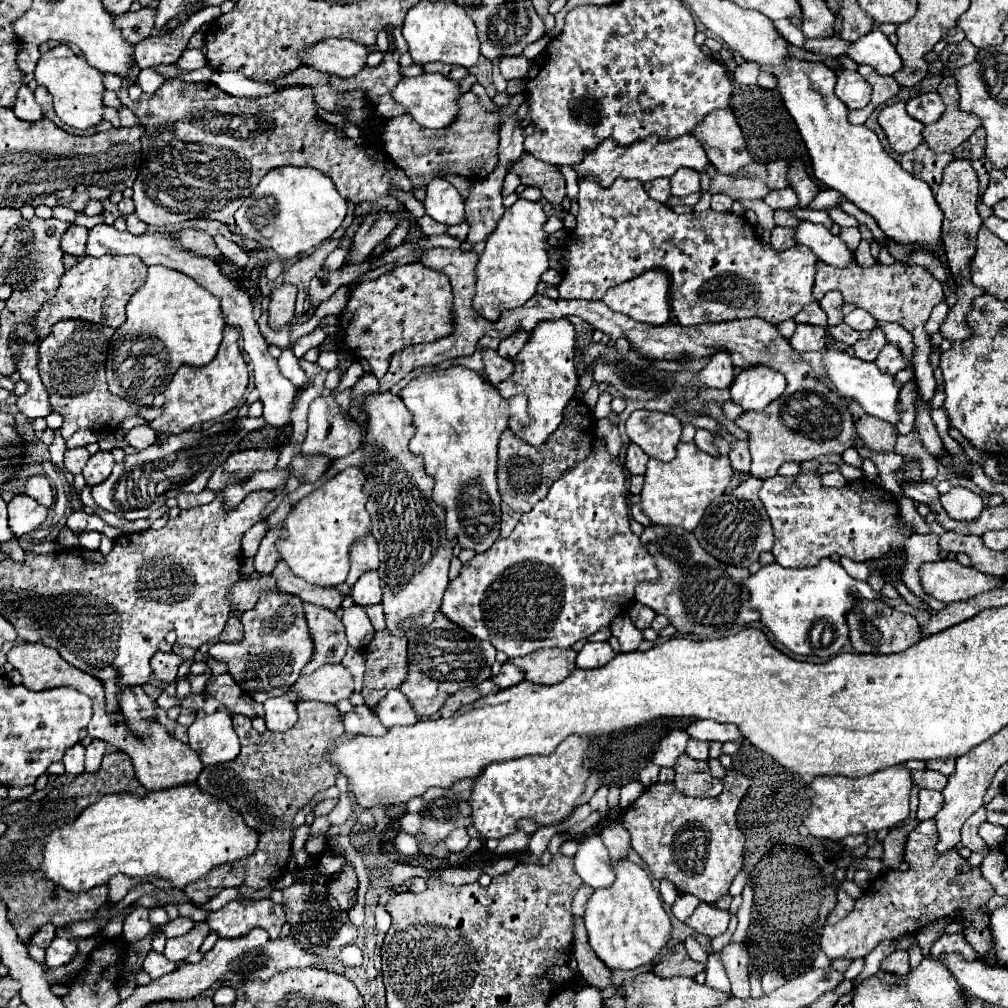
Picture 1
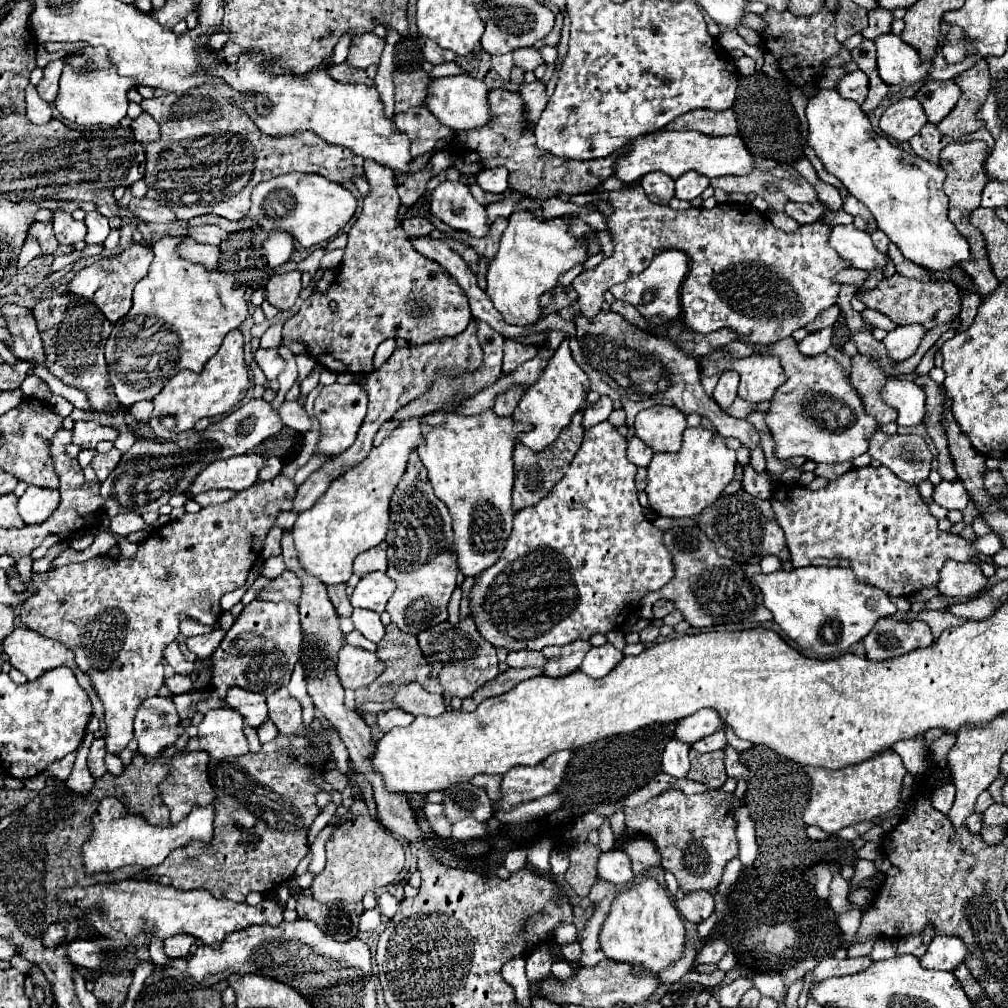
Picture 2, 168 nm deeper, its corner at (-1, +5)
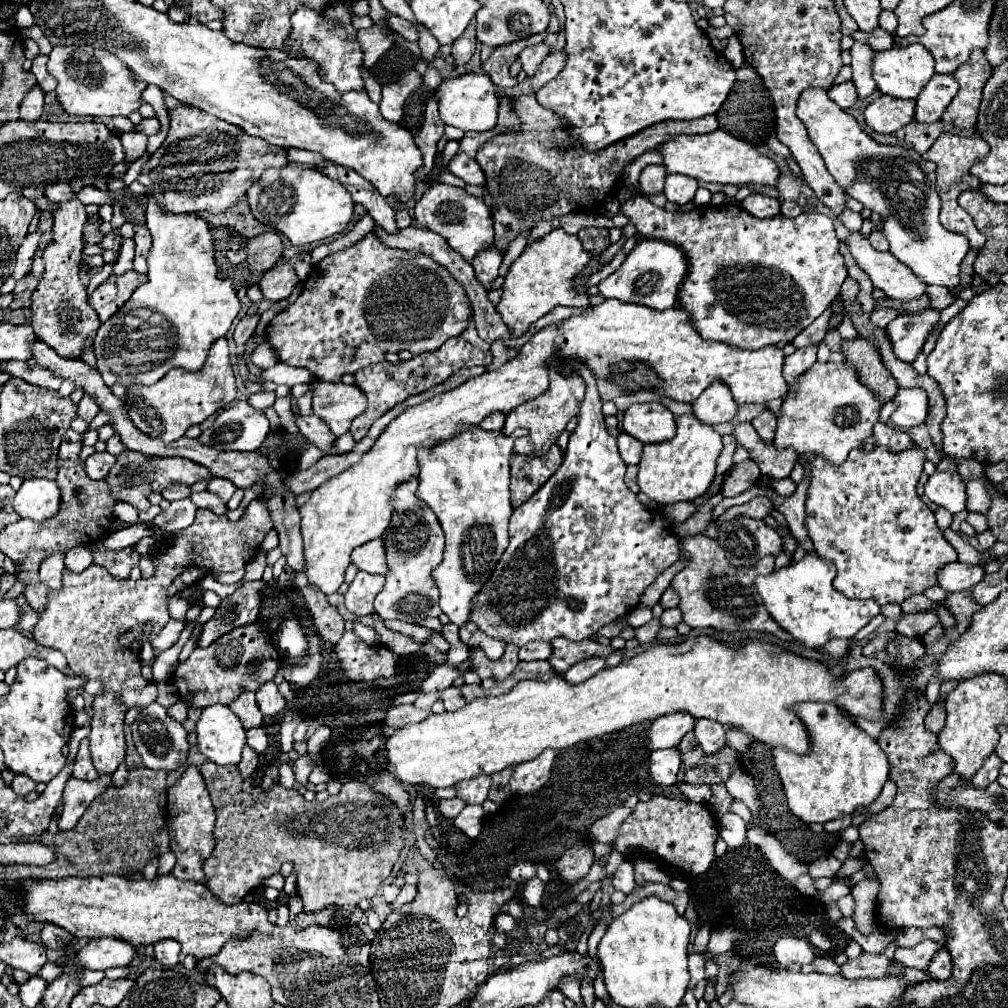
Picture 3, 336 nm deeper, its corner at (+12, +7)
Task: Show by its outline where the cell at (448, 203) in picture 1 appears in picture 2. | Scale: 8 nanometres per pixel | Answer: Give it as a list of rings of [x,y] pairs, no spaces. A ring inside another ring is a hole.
[[[443,181],[431,193],[429,211],[455,231],[465,231],[473,237],[483,237],[489,231],[487,211],[475,201],[469,187],[463,183]]]

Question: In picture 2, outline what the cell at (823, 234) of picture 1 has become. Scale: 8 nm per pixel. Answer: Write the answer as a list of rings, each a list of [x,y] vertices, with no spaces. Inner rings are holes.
[[[835,225],[829,237],[829,245],[839,251],[839,255],[847,261],[851,261],[853,267],[863,271],[873,269],[885,269],[889,257],[871,241],[871,235],[867,231],[857,229],[855,225]]]

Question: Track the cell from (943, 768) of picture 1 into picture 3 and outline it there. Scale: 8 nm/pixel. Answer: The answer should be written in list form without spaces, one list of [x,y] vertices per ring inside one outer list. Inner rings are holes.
[[[936,703],[928,715],[926,715],[926,729],[934,735],[940,735],[940,731],[944,729],[944,707],[940,703]]]

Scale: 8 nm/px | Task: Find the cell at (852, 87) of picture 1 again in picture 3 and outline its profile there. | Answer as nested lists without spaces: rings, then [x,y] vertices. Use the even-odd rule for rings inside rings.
[[[844,81],[844,83],[834,85],[834,87],[828,91],[828,97],[830,97],[832,101],[836,101],[836,105],[842,107],[842,109],[852,107],[854,101],[858,99],[858,95],[856,95],[856,87],[854,87],[852,81]]]

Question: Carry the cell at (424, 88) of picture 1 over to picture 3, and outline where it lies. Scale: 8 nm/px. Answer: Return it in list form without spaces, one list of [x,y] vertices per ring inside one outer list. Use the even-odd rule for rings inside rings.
[[[458,75],[442,79],[438,89],[434,91],[438,99],[440,119],[446,125],[458,127],[462,131],[488,131],[496,125],[498,117],[498,95],[494,93],[494,85],[488,75]]]

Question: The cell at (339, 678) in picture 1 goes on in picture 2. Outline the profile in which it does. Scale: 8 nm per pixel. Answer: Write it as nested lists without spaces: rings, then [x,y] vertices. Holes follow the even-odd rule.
[[[345,645],[339,651],[337,675],[345,689],[357,689],[361,685],[369,685],[383,671],[383,661],[377,659],[375,653],[365,651],[361,647]]]

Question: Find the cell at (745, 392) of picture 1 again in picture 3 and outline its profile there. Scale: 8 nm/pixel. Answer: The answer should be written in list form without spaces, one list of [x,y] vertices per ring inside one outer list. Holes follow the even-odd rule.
[[[606,299],[602,305],[590,307],[578,317],[540,329],[518,351],[518,355],[500,369],[484,373],[458,385],[456,389],[428,399],[426,403],[406,409],[406,413],[386,425],[372,449],[366,451],[354,467],[330,477],[314,489],[310,499],[298,509],[302,517],[300,527],[310,585],[318,587],[326,595],[336,593],[344,583],[344,571],[350,565],[352,549],[378,539],[390,527],[390,493],[398,483],[418,475],[418,447],[432,447],[438,439],[442,441],[472,425],[480,425],[480,421],[494,411],[508,413],[518,407],[520,401],[534,399],[548,387],[548,381],[544,381],[544,367],[558,363],[564,371],[572,371],[568,363],[572,357],[582,359],[590,371],[602,379],[608,379],[612,365],[624,359],[646,361],[662,379],[656,393],[684,403],[692,403],[714,379],[720,379],[730,387],[736,403],[768,403],[784,397],[788,391],[788,383],[782,375],[782,349],[734,349],[722,341],[702,339],[680,307],[656,311],[646,305],[642,307],[622,303],[618,299]]]

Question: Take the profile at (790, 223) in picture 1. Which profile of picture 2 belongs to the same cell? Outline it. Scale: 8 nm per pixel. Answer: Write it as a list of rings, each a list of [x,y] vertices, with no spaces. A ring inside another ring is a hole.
[[[789,201],[785,205],[785,213],[801,225],[815,223],[825,213],[825,209],[827,209],[825,205],[807,205],[807,203],[795,203],[795,201]]]

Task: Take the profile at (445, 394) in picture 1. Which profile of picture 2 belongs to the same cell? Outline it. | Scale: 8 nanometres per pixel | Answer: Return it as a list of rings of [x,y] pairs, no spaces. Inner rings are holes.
[[[485,411],[477,417],[449,413],[445,425],[423,427],[425,445],[419,447],[417,453],[427,467],[435,495],[447,505],[453,517],[453,553],[465,577],[477,577],[487,567],[495,565],[511,535],[515,515],[511,505],[515,479],[513,449],[521,431],[527,431],[527,427],[513,419],[497,417],[493,411]]]

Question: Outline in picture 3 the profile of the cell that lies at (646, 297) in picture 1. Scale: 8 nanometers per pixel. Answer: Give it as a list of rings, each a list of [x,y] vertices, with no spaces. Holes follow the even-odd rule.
[[[642,239],[628,253],[622,267],[614,271],[610,277],[606,277],[604,281],[600,281],[598,291],[610,299],[646,305],[646,307],[664,311],[676,305],[678,287],[686,275],[686,269],[688,269],[688,263],[686,263],[682,249],[674,247],[672,243],[660,241],[660,239]]]

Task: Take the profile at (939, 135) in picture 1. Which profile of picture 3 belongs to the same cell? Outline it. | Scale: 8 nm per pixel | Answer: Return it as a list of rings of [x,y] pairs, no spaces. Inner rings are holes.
[[[974,49],[970,61],[966,61],[964,65],[958,67],[958,71],[954,71],[954,79],[958,81],[960,89],[952,99],[952,103],[946,107],[940,121],[954,125],[958,129],[972,129],[976,123],[982,89],[990,73],[992,73],[992,65],[986,61],[984,51]]]

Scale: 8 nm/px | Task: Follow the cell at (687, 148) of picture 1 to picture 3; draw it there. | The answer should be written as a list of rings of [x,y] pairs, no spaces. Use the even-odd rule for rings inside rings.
[[[716,129],[706,135],[676,135],[660,143],[656,151],[662,155],[664,159],[662,167],[668,173],[682,173],[700,181],[714,181],[724,185],[754,183],[756,189],[760,189],[762,185],[776,187],[776,181],[778,181],[778,167],[772,159],[760,155],[752,145],[732,137],[724,129]]]

